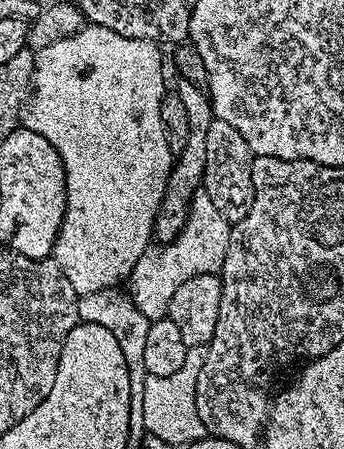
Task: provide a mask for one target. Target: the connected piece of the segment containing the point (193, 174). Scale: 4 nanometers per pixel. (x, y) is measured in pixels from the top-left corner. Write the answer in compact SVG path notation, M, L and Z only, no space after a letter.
M179 80L175 94L181 98L185 110L188 111L189 138L186 139L185 149L179 152L173 160L169 182L165 186L165 198L161 202L159 212L155 215L154 239L159 242L170 242L181 234L187 222L187 215L191 209L191 199L200 191L205 174L205 137L209 126L214 120L211 99L204 89L199 89L191 82Z

